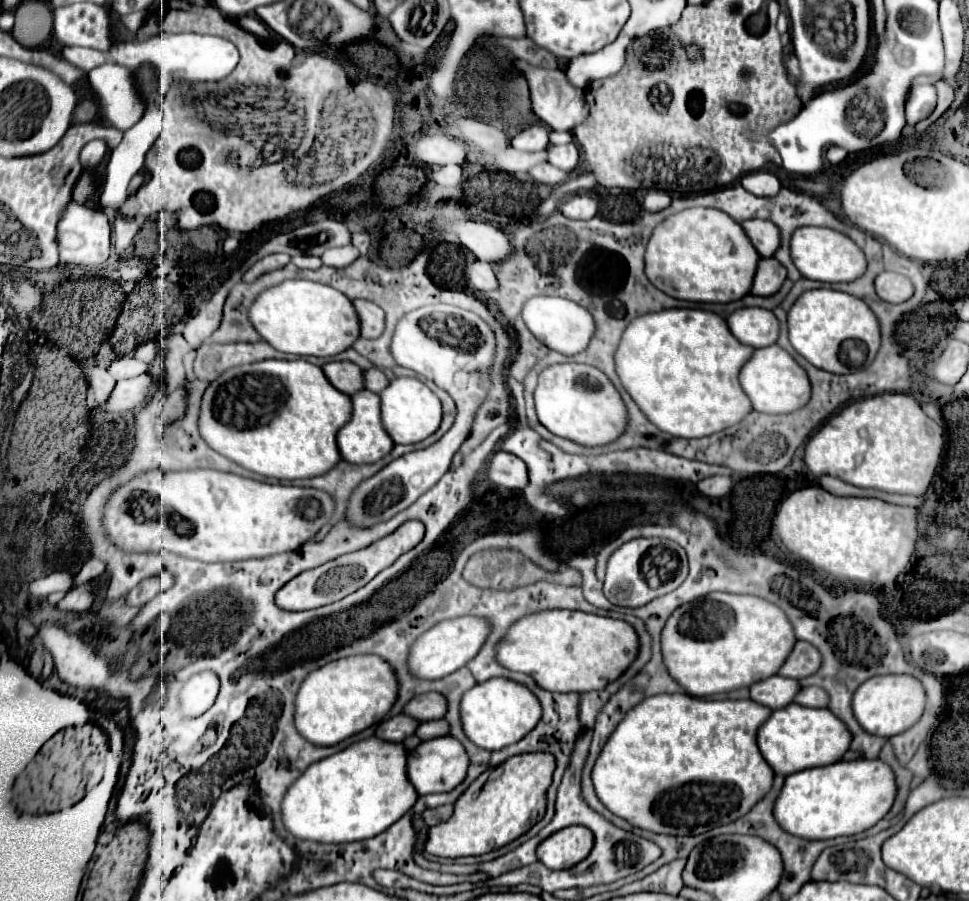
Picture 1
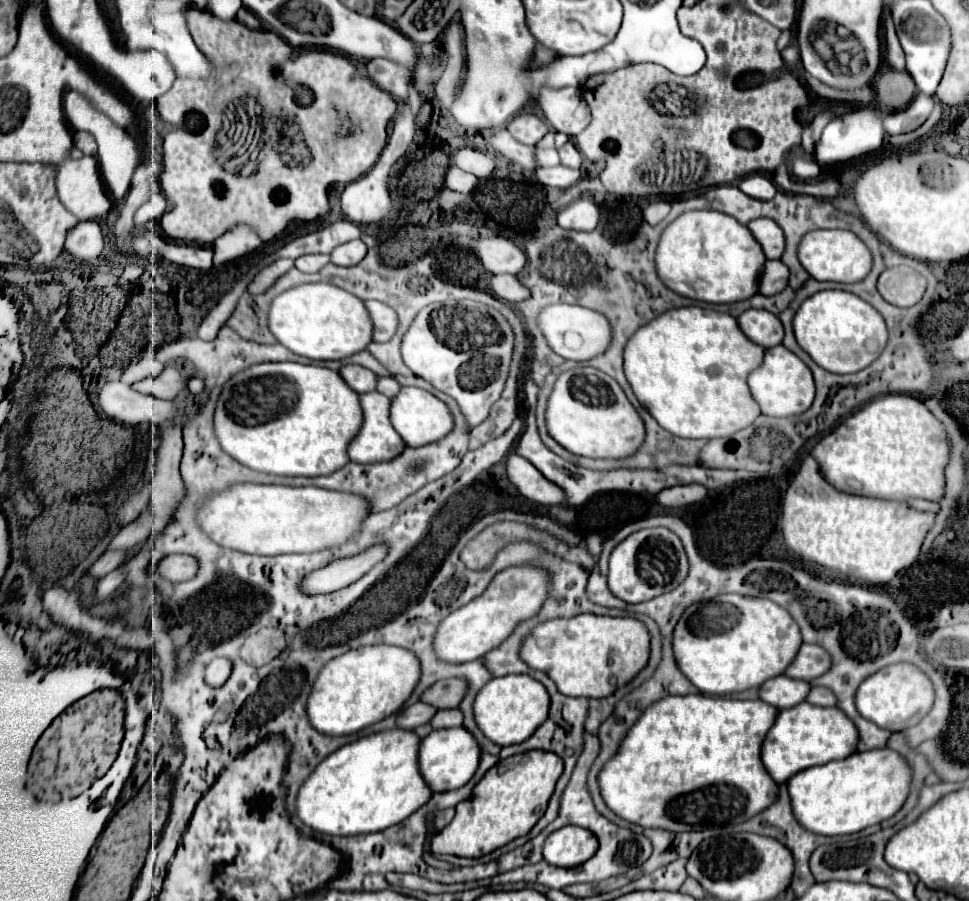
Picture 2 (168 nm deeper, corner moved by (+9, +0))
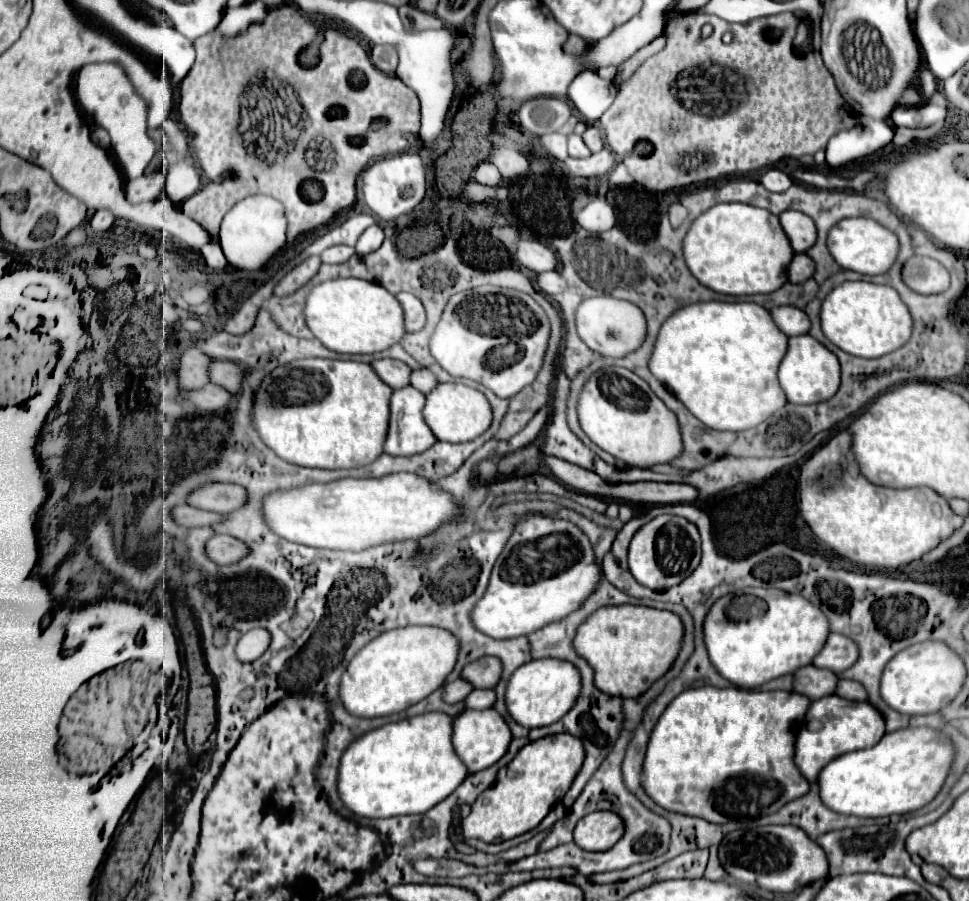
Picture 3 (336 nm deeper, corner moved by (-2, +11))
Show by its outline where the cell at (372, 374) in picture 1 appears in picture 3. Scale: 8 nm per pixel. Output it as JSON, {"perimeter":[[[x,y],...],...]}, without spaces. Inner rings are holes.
{"perimeter":[[[418,369],[418,371],[412,371],[410,375],[410,385],[422,393],[428,393],[428,389],[432,389],[432,385],[436,383],[438,383],[436,377],[428,369]]]}

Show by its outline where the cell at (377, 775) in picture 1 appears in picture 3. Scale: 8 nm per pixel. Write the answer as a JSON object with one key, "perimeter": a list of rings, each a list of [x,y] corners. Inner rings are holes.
{"perimeter":[[[422,713],[398,723],[386,723],[352,741],[340,759],[336,787],[340,801],[350,813],[356,817],[382,819],[428,811],[440,799],[446,799],[466,779],[466,775],[468,769],[464,769],[464,765],[456,761],[456,753],[452,753],[452,717],[444,713]]]}

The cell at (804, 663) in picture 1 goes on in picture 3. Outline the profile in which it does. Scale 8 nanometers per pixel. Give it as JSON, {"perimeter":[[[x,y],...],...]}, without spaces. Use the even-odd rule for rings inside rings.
{"perimeter":[[[830,633],[822,651],[812,659],[812,665],[830,669],[834,673],[842,673],[844,669],[854,665],[856,659],[858,659],[858,649],[854,641],[840,633]]]}

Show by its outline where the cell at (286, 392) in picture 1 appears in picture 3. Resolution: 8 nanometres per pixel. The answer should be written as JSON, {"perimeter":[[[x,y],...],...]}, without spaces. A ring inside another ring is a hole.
{"perimeter":[[[296,359],[288,365],[278,365],[270,375],[264,375],[260,389],[254,395],[250,417],[254,431],[260,435],[264,445],[288,463],[320,469],[364,467],[382,455],[384,433],[388,429],[388,393],[392,393],[392,389],[376,379],[376,373],[366,363]]]}

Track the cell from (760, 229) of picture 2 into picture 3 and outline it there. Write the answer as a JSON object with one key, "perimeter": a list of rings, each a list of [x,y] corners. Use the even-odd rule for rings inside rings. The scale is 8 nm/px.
{"perimeter":[[[784,211],[778,217],[780,217],[780,225],[782,225],[794,253],[804,253],[806,249],[810,249],[814,245],[816,227],[808,215],[804,215],[800,211]]]}

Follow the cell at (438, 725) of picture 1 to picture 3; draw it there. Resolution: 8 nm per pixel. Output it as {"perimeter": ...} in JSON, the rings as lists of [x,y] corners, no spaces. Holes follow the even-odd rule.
{"perimeter":[[[474,689],[474,691],[464,699],[464,703],[466,703],[466,709],[488,709],[488,707],[492,707],[494,699],[496,699],[496,695],[494,695],[492,689],[484,689],[484,691]]]}

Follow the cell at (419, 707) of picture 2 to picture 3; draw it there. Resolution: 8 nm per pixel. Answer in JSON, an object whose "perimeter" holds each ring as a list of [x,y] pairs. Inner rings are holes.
{"perimeter":[[[456,679],[452,683],[446,683],[444,685],[444,691],[442,691],[442,699],[446,703],[460,703],[474,687],[462,679]]]}

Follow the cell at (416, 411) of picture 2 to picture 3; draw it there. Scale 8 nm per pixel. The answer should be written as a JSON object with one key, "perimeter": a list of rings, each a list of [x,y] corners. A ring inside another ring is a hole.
{"perimeter":[[[440,383],[436,385],[430,393],[426,393],[426,403],[422,409],[424,421],[440,441],[450,441],[450,443],[464,443],[480,437],[490,421],[492,421],[492,409],[486,401],[486,397],[462,383]]]}

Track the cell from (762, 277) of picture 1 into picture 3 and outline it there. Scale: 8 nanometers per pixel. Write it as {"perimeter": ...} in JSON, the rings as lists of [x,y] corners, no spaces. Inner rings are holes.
{"perimeter":[[[796,253],[788,265],[788,281],[800,283],[810,279],[812,273],[814,273],[814,261],[806,253]],[[806,267],[808,267],[808,275],[806,275]]]}

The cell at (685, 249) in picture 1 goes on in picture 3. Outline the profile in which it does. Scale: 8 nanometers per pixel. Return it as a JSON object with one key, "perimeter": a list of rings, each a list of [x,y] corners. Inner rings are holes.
{"perimeter":[[[720,203],[692,221],[682,253],[686,267],[704,287],[724,295],[754,295],[772,293],[786,281],[784,269],[794,251],[776,215],[746,203]]]}

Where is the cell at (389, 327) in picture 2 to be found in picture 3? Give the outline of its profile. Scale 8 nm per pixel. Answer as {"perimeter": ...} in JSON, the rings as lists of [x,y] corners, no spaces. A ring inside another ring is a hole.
{"perimeter":[[[398,293],[396,299],[400,301],[400,307],[404,311],[404,327],[406,331],[420,331],[426,323],[426,313],[422,303],[410,295],[410,293]]]}

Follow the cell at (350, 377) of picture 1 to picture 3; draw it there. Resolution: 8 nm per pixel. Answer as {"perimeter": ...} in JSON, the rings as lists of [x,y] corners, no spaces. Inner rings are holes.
{"perimeter":[[[376,359],[370,363],[376,375],[392,389],[400,389],[402,385],[408,385],[410,369],[408,365],[396,361],[396,359]]]}

